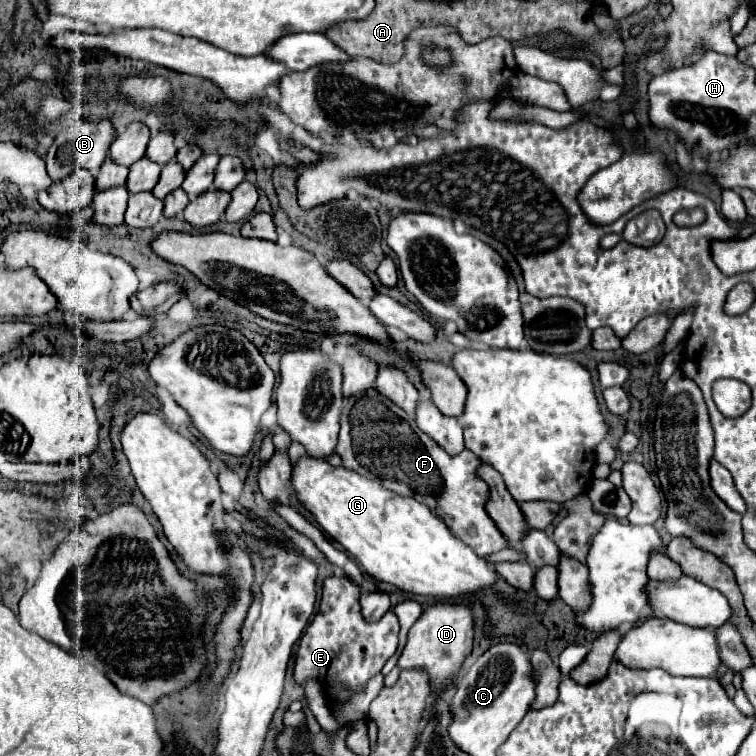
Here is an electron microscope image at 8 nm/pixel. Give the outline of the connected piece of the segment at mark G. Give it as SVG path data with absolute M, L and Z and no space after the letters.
M309 454L293 464L291 484L297 500L315 516L317 524L379 582L443 600L495 582L495 570L471 548L465 548L425 504L409 496L399 496L353 470L335 468L327 460L317 460Z

